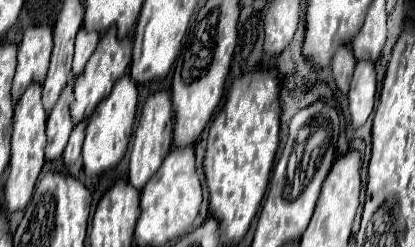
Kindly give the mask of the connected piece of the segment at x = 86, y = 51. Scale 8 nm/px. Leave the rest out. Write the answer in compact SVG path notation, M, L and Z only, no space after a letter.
M85 28L79 30L77 40L75 40L75 58L73 58L73 72L75 74L83 72L87 60L95 52L97 42L99 42L99 34L97 32L87 32Z

